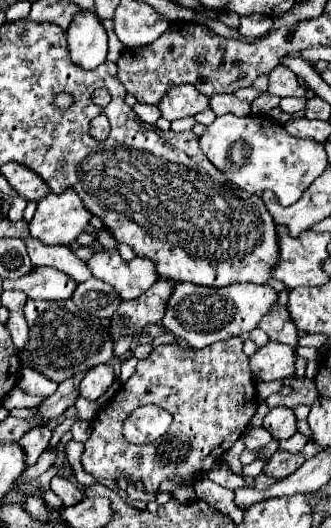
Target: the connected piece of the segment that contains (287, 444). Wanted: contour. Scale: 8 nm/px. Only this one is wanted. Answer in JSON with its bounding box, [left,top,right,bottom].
[279,432,309,454]

